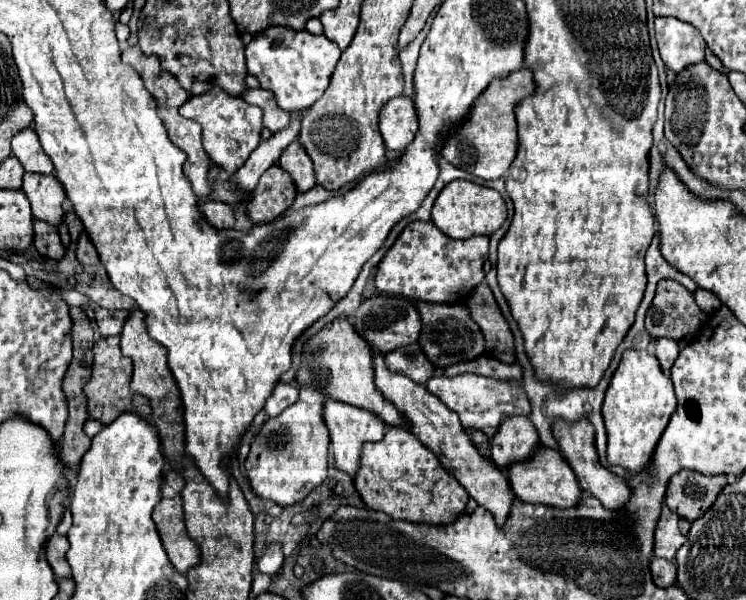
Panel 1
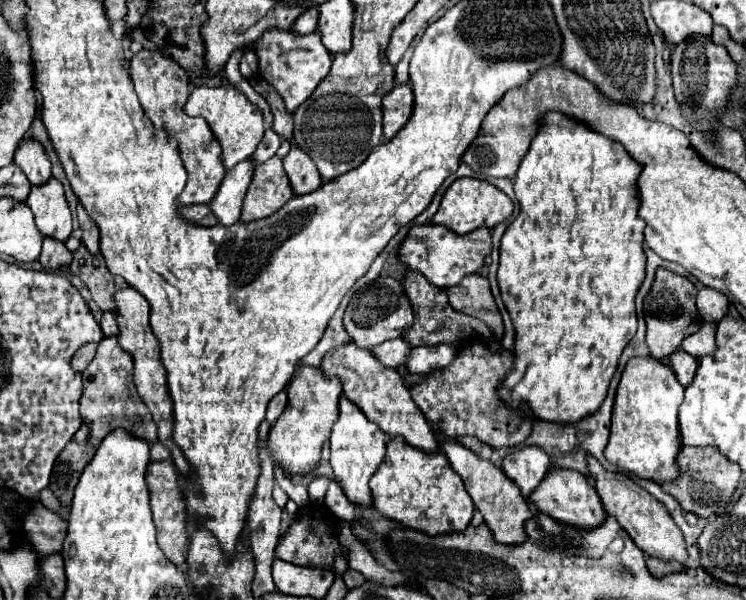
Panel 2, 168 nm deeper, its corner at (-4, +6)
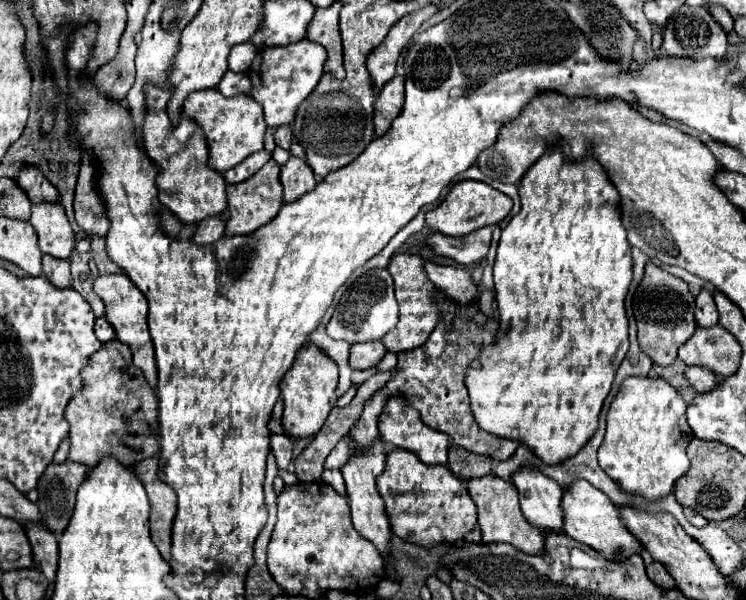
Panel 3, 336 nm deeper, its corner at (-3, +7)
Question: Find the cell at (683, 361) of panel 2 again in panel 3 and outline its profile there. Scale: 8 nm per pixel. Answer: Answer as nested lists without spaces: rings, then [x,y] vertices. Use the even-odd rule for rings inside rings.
[[[687,366],[685,378],[693,384],[693,388],[697,392],[705,392],[705,390],[713,388],[713,384],[717,384],[717,376],[713,372],[709,372],[709,368],[701,368],[701,366]]]

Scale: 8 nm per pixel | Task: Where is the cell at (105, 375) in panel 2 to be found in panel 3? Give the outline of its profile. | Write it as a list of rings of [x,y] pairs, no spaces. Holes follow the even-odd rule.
[[[109,340],[101,346],[99,352],[95,352],[89,358],[89,364],[81,372],[83,378],[83,390],[79,396],[75,396],[73,402],[69,402],[69,408],[65,412],[65,418],[71,424],[71,450],[69,460],[81,462],[85,466],[95,466],[105,454],[113,454],[121,464],[133,466],[145,458],[151,458],[159,452],[159,422],[157,422],[157,398],[153,396],[153,390],[147,386],[145,378],[141,376],[141,370],[133,366],[131,350],[119,340]]]

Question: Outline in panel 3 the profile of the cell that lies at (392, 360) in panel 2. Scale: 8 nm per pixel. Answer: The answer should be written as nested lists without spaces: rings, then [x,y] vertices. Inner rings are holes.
[[[381,340],[373,344],[353,344],[349,362],[351,362],[351,368],[365,370],[365,368],[377,366],[385,354],[387,354],[387,348],[385,344],[381,344]]]

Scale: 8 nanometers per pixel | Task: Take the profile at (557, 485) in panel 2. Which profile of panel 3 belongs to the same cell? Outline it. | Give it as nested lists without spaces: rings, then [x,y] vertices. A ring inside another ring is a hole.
[[[575,480],[569,488],[565,488],[561,498],[561,510],[563,510],[563,532],[573,540],[587,544],[595,552],[603,554],[607,560],[625,560],[627,556],[641,552],[641,544],[621,522],[617,506],[613,506],[613,502],[601,490],[593,488],[589,482]]]

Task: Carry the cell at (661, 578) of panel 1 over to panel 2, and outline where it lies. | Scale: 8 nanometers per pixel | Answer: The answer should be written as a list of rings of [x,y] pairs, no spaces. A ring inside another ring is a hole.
[[[650,557],[646,561],[646,565],[648,565],[648,571],[654,577],[664,577],[668,573],[680,573],[680,571],[684,571],[684,567],[680,563],[676,563],[676,561],[660,561],[660,559],[654,559],[654,557]]]

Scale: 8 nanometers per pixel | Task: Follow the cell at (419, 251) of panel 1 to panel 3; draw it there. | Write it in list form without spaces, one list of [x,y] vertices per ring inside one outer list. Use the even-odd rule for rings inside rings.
[[[491,226],[479,228],[477,232],[471,232],[461,238],[449,238],[441,232],[433,232],[427,238],[427,246],[437,254],[437,256],[447,256],[455,260],[457,264],[473,264],[479,262],[487,256],[489,244],[491,244]]]

